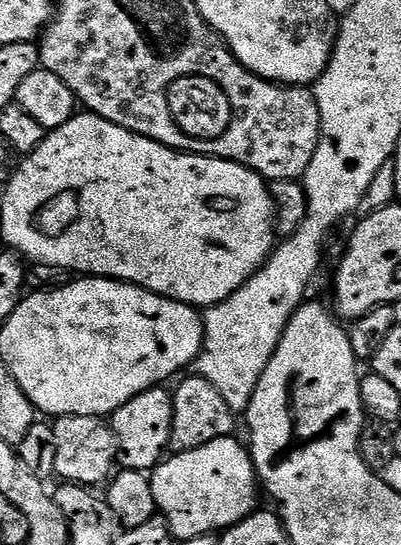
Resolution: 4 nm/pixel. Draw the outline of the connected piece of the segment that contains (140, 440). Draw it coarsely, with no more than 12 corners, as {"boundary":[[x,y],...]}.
{"boundary":[[146,389],[110,414],[117,461],[151,471],[171,444],[172,394]]}

